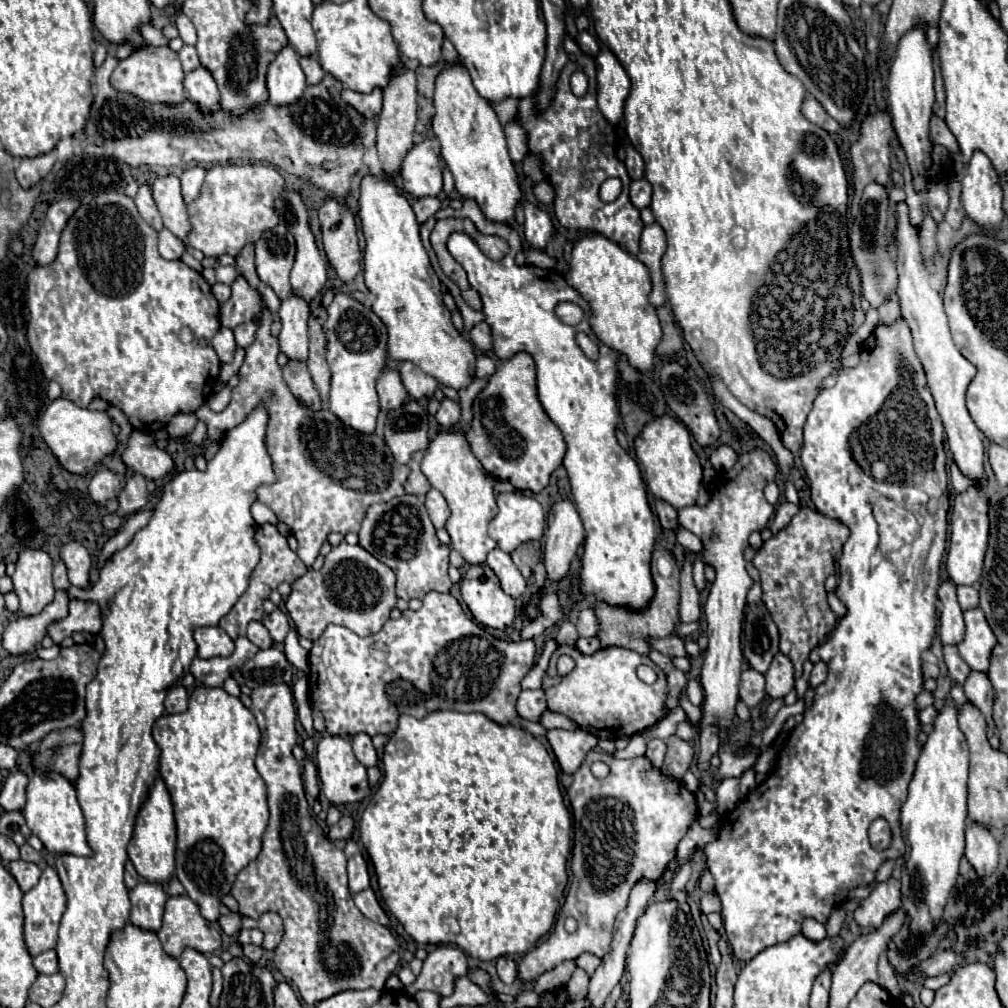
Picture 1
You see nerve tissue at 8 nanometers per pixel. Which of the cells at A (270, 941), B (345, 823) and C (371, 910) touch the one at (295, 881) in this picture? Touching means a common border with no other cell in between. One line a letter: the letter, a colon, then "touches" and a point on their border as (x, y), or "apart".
A: touches (282, 924)
B: touches (328, 838)
C: touches (366, 915)

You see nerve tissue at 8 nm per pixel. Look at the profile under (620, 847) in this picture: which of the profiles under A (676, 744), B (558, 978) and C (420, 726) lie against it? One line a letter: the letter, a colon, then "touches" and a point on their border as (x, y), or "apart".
A: touches (670, 775)
B: touches (552, 969)
C: touches (571, 847)

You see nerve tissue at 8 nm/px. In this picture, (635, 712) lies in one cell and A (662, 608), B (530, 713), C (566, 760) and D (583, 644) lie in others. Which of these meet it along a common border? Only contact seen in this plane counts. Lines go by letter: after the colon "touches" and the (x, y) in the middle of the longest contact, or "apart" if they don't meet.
A: touches (626, 648)
B: touches (546, 702)
C: touches (588, 732)
D: touches (585, 653)

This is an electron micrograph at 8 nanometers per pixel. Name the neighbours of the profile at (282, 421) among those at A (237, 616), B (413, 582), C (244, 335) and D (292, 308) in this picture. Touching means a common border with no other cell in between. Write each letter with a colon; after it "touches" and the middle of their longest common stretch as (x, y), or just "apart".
A: touches (302, 560)
B: touches (375, 503)
C: touches (255, 333)
D: touches (279, 344)

